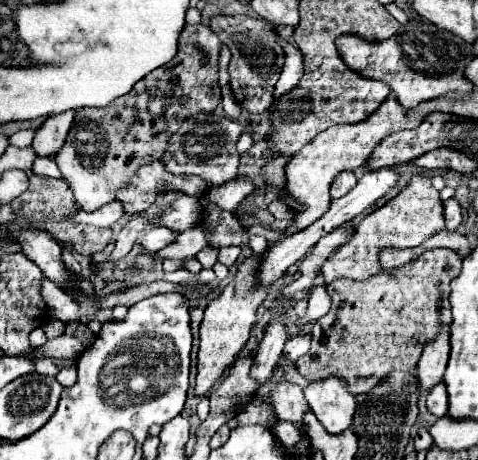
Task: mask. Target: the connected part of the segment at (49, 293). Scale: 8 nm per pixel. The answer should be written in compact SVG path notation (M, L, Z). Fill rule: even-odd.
M42 279L42 297L44 297L50 313L56 319L60 319L62 323L78 323L78 319L80 319L78 303L50 279Z

